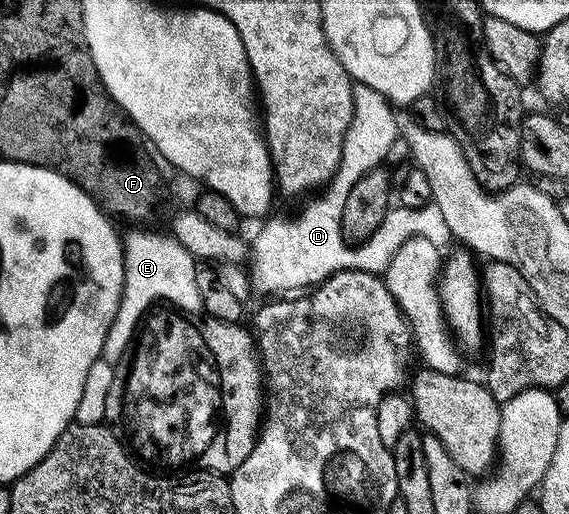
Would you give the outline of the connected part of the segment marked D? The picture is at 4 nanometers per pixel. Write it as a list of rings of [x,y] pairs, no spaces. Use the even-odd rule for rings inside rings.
[[[362,85],[355,87],[353,121],[349,121],[349,129],[345,133],[341,161],[335,176],[322,188],[321,194],[315,197],[320,199],[313,200],[296,219],[268,218],[259,236],[250,240],[249,259],[255,262],[253,287],[256,292],[299,293],[314,288],[338,271],[384,274],[397,250],[413,236],[425,237],[440,249],[446,248],[449,241],[452,242],[449,225],[433,201],[421,207],[395,205],[388,208],[378,229],[363,242],[352,245],[343,234],[343,210],[349,198],[349,189],[353,189],[353,185],[357,185],[357,181],[365,177],[369,169],[384,162],[394,139],[400,136],[399,120],[396,112],[391,111],[394,111],[392,104],[388,103],[384,95],[377,93],[377,89]]]

